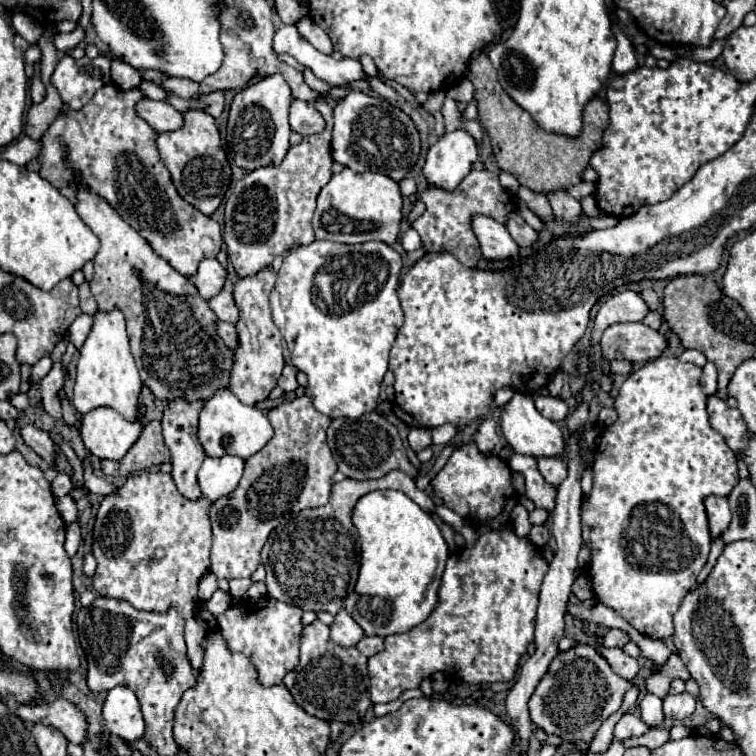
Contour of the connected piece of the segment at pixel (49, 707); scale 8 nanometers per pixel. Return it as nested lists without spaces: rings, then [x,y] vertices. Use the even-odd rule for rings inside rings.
[[[56,698],[48,704],[32,704],[32,706],[20,706],[16,710],[16,716],[32,728],[34,724],[46,724],[52,728],[58,728],[68,742],[82,744],[86,742],[86,716],[66,698]]]

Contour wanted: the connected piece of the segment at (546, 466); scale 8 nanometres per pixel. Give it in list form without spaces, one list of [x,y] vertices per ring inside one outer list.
[[[540,458],[538,470],[552,488],[558,488],[560,482],[564,482],[564,478],[568,476],[568,468],[560,458]]]

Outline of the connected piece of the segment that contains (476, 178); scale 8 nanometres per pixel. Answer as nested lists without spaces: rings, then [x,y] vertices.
[[[472,170],[456,190],[448,192],[438,186],[428,186],[420,192],[420,202],[424,202],[424,214],[412,222],[412,228],[420,234],[426,252],[452,252],[464,266],[476,266],[480,260],[480,246],[470,228],[470,216],[474,212],[486,214],[504,222],[506,212],[514,208],[514,200],[508,192],[500,188],[498,176],[488,170]]]

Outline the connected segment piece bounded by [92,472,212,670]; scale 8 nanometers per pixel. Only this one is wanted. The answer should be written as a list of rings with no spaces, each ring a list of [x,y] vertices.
[[[142,472],[128,476],[126,484],[118,490],[116,496],[108,496],[102,500],[98,508],[98,516],[94,522],[94,556],[98,560],[96,574],[92,578],[94,590],[102,596],[118,598],[130,602],[138,610],[148,612],[168,612],[170,608],[180,610],[184,618],[184,640],[188,646],[188,658],[196,670],[202,666],[202,638],[206,636],[204,628],[196,624],[194,610],[198,602],[198,584],[200,578],[210,572],[210,548],[212,548],[212,532],[210,532],[210,506],[206,498],[188,500],[184,498],[172,480],[170,474],[164,472]]]

